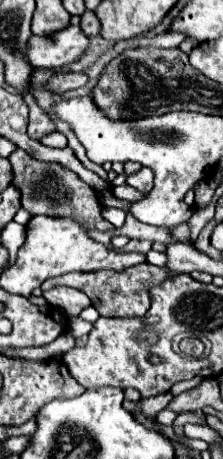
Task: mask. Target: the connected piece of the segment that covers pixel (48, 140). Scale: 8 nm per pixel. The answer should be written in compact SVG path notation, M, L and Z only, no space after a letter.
M54 130L52 134L42 136L40 142L42 142L44 146L50 146L50 148L66 148L66 136L60 134L58 130Z

